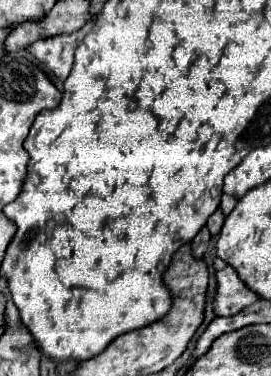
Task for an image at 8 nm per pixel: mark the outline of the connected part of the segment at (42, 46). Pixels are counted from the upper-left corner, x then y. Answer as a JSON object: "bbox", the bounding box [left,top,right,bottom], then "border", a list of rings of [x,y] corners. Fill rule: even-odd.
{"bbox":[29,21,93,81],"border":[[[89,21],[87,25],[83,25],[75,33],[57,35],[57,37],[49,37],[49,39],[43,39],[43,41],[35,41],[29,47],[29,51],[57,79],[65,81],[67,75],[69,75],[69,71],[71,71],[71,65],[73,65],[73,51],[85,39],[85,35],[91,29],[93,29],[93,21]]]}

